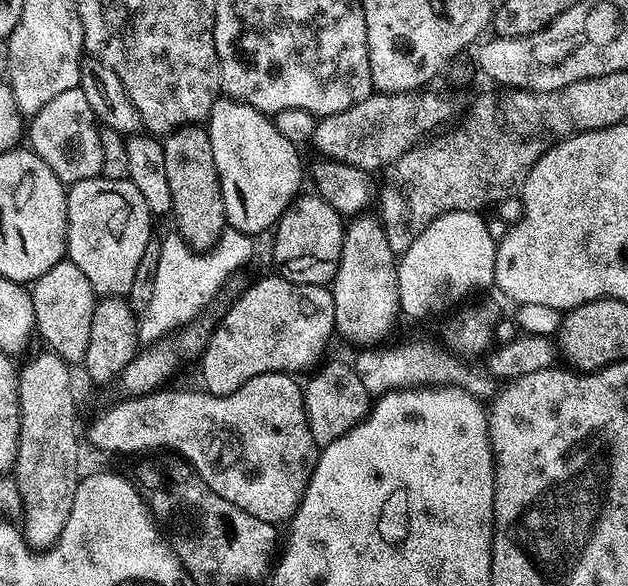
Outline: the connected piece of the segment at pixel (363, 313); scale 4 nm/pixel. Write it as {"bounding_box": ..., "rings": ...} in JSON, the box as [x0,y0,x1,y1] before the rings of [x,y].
{"bounding_box":[330,214,401,344],"rings":[[[356,214],[347,221],[342,242],[342,254],[330,291],[334,298],[336,332],[361,344],[379,340],[401,315],[399,286],[396,284],[398,258],[386,242],[384,228],[375,215]]]}

